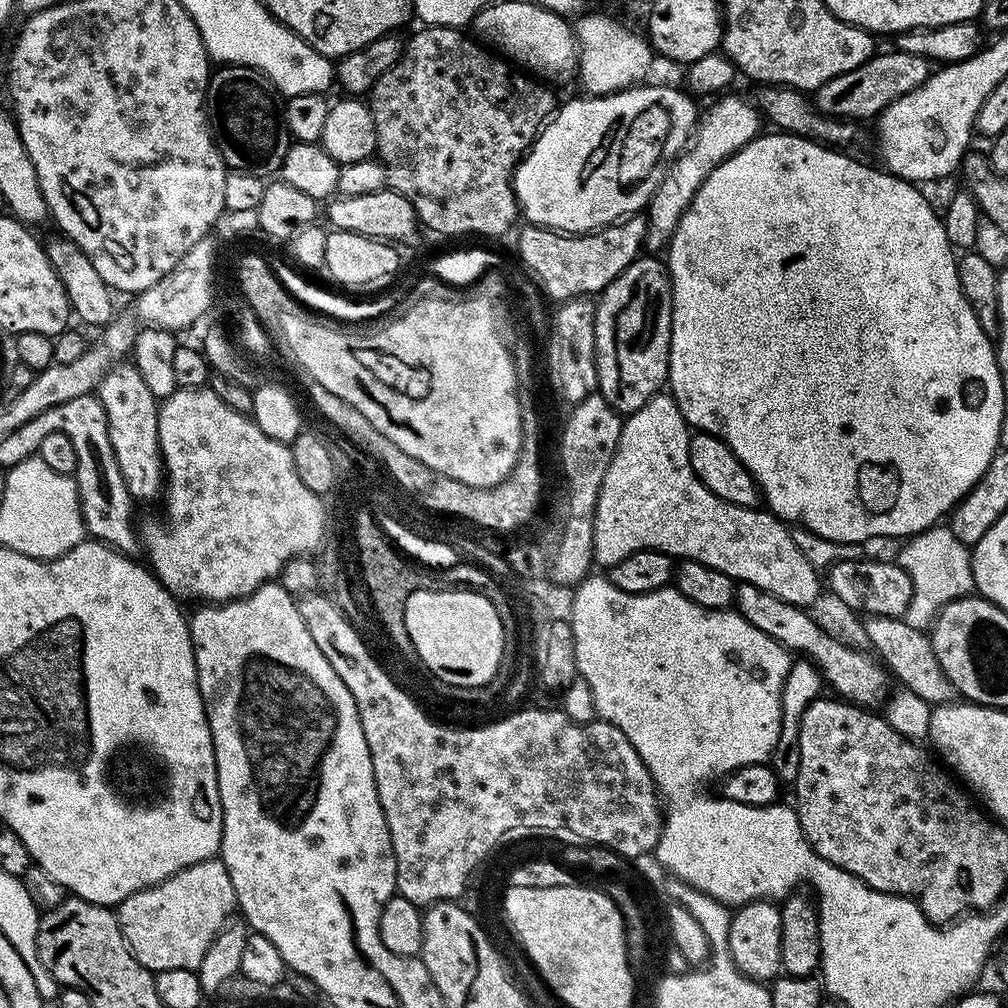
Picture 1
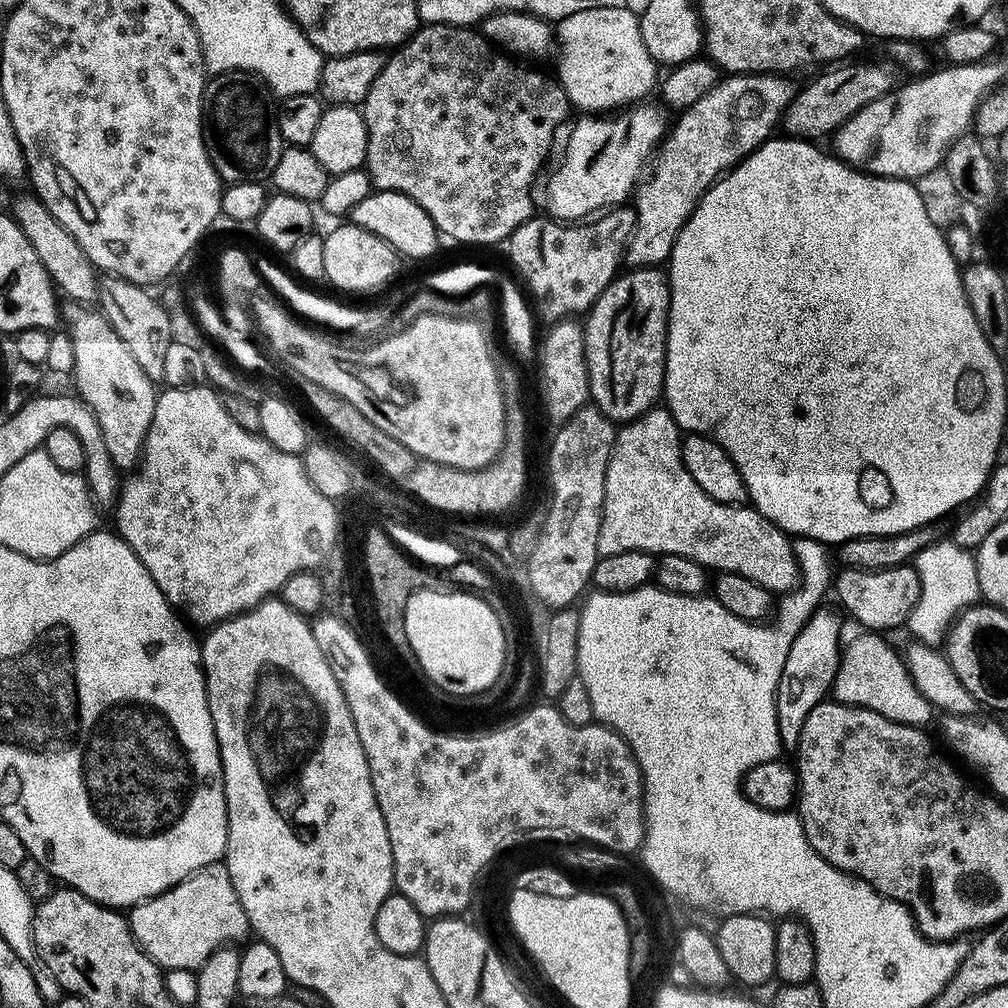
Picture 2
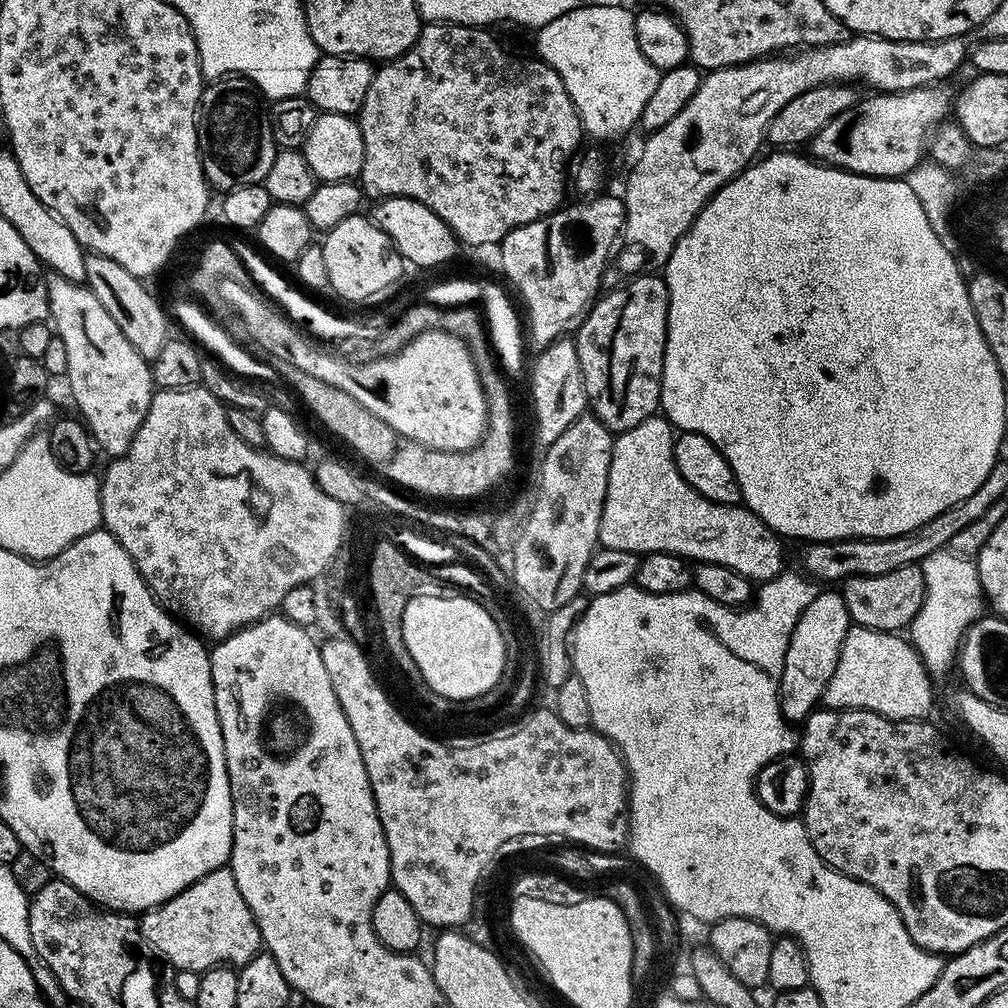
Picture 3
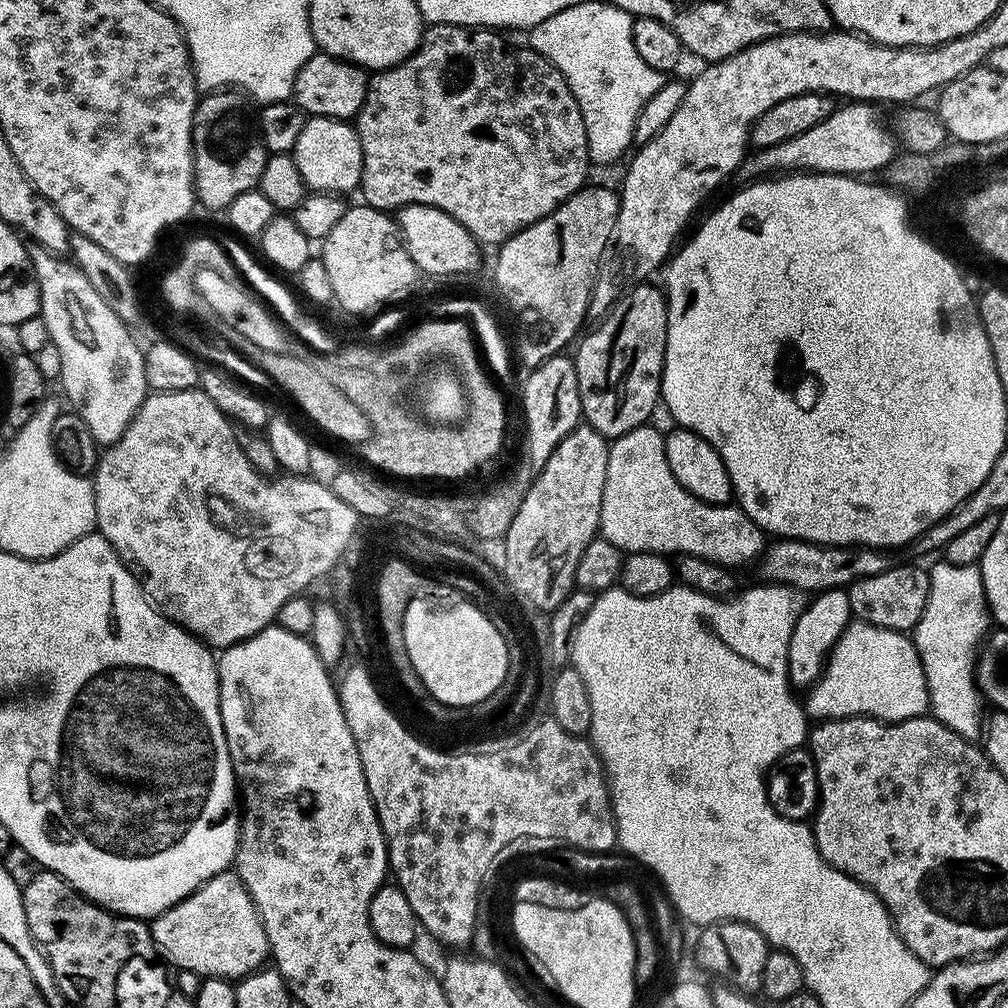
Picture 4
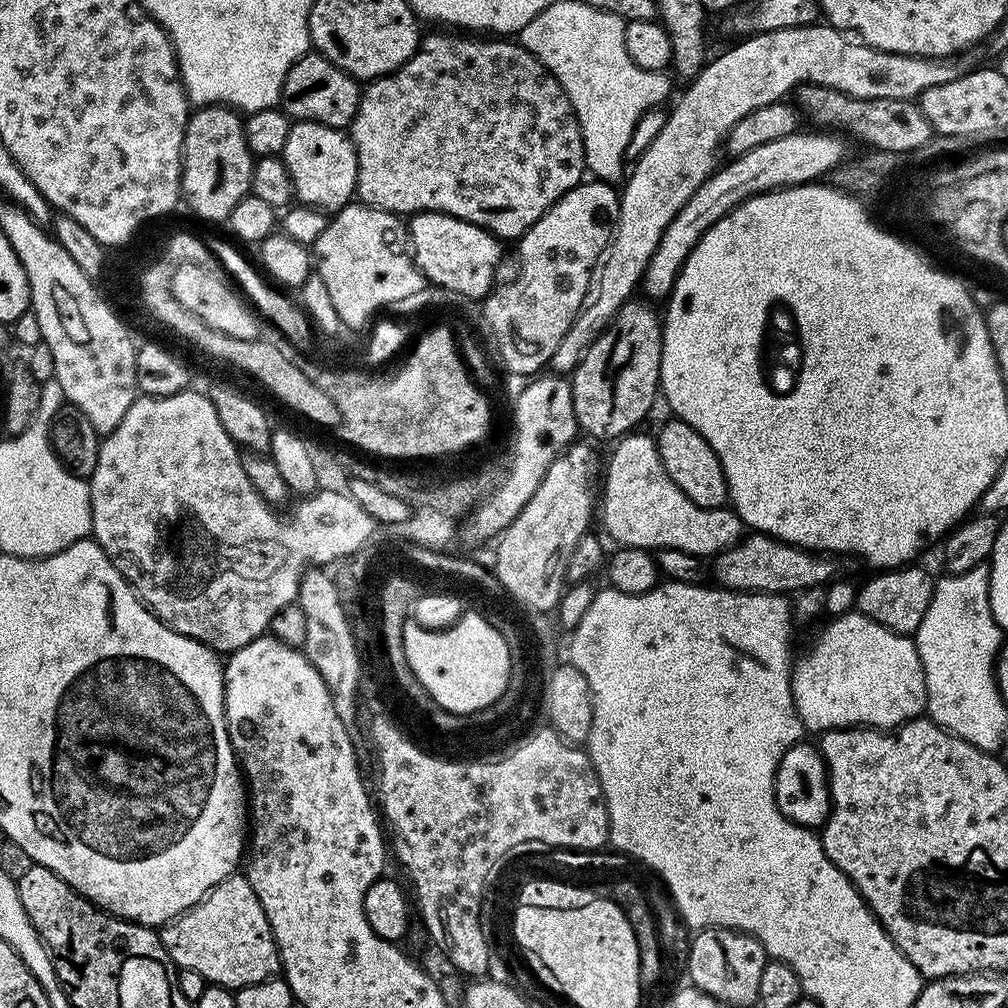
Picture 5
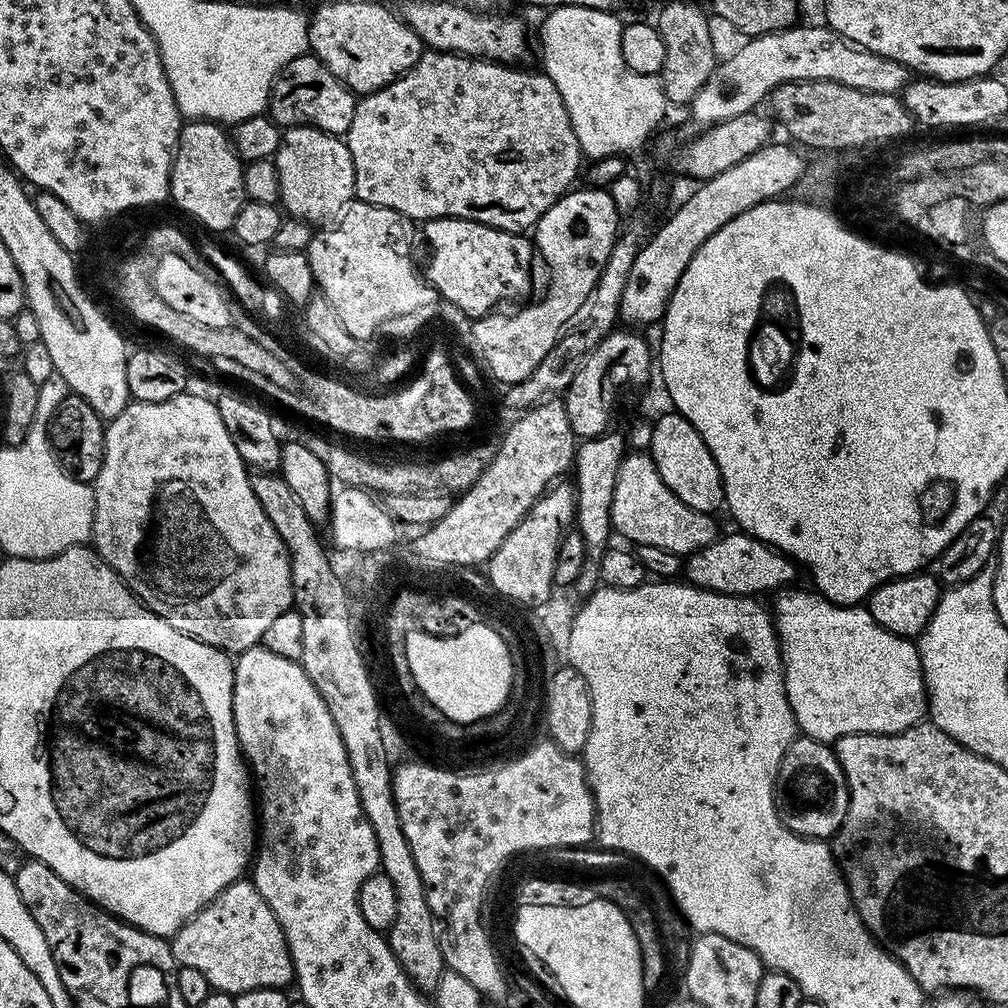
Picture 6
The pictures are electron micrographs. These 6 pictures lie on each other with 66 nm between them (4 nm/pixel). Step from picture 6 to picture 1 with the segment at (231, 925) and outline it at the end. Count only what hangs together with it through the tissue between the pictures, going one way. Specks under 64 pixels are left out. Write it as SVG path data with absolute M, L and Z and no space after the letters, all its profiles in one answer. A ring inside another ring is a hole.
M213 858L184 868L153 888L143 888L130 894L119 904L115 917L128 944L128 951L142 967L151 968L153 973L158 973L175 968L199 969L202 958L206 958L206 950L210 950L210 942L214 942L221 928L229 923L228 915L235 913L237 908L234 882L230 882L230 870L226 870L223 860Z

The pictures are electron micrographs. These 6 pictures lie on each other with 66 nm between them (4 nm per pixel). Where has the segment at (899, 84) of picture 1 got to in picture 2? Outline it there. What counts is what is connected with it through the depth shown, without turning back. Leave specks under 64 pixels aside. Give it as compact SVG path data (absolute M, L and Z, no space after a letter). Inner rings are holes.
M844 62L839 66L829 67L827 70L816 74L816 77L809 82L805 88L801 87L793 96L790 103L786 106L782 117L782 128L785 128L787 135L792 138L799 138L809 142L819 141L819 136L831 137L836 129L844 125L854 114L858 114L858 110L862 110L864 106L870 106L870 102L874 102L878 98L887 96L893 88L897 87L898 75L897 69L891 63L885 64L852 64L856 62Z

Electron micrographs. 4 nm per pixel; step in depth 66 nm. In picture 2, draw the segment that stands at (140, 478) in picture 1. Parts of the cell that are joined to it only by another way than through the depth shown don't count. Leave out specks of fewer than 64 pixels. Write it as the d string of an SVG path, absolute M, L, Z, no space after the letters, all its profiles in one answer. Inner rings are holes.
M69 303L62 312L63 323L66 331L72 336L74 342L74 354L70 357L72 361L71 375L76 376L76 388L81 400L85 400L98 418L98 426L102 426L102 438L106 441L106 450L110 450L110 458L118 470L132 470L140 463L144 455L144 439L150 430L150 422L154 418L154 406L158 388L150 378L146 376L142 366L130 352L130 347L122 342L122 338L111 328L111 323L95 307L82 304Z

